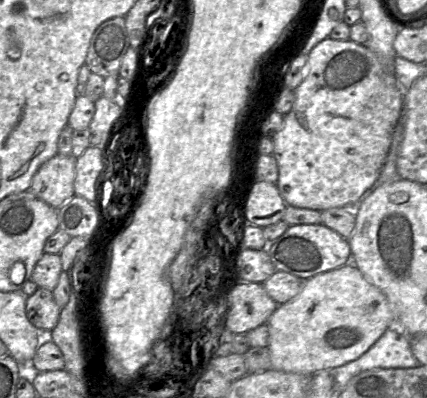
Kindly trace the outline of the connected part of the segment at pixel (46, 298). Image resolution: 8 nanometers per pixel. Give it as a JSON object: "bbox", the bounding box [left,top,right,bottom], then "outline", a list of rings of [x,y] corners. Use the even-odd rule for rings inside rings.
{"bbox":[26,287,61,332],"outline":[[[38,287],[35,293],[26,298],[26,314],[30,322],[40,332],[51,332],[57,325],[60,317],[61,309],[56,304],[53,292]]]}

